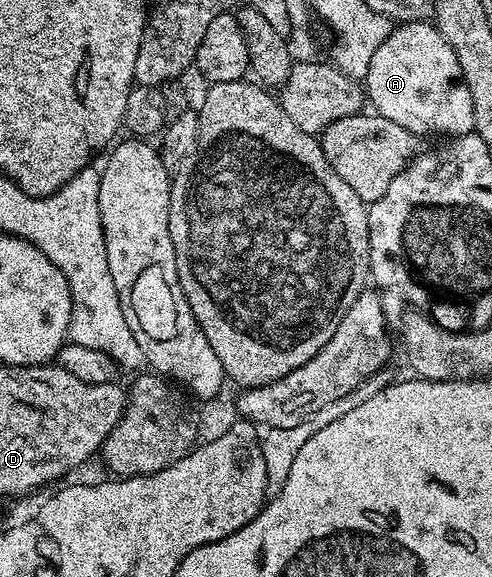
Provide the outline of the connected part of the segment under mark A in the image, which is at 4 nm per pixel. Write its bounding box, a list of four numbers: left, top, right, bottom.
[363,20,474,136]

